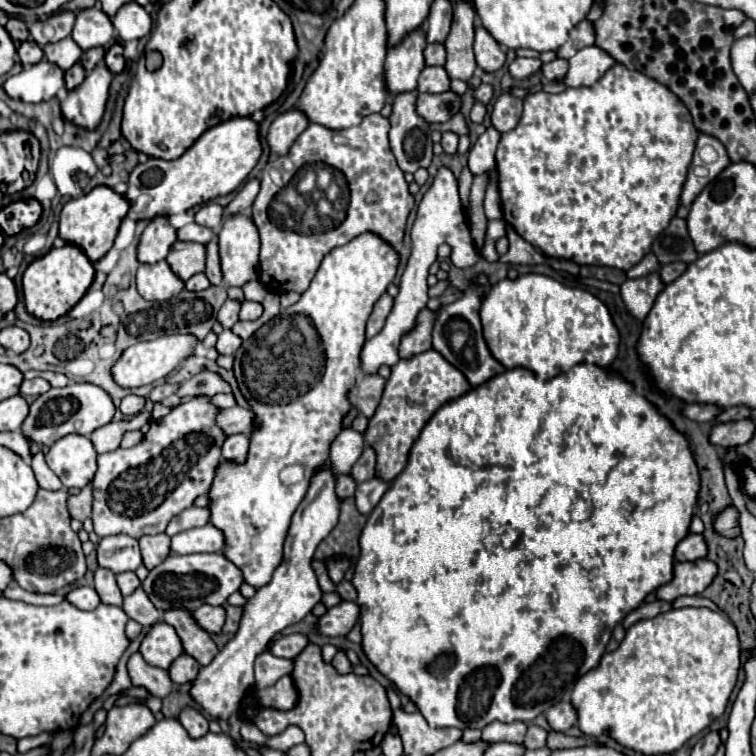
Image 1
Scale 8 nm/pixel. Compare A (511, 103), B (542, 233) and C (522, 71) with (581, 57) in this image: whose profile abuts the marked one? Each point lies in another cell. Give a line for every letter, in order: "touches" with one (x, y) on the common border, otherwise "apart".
A: apart
B: touches (595, 82)
C: apart

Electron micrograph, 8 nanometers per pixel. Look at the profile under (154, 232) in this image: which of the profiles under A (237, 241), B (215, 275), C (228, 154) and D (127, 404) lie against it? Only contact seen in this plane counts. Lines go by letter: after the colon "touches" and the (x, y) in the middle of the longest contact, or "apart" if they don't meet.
A: apart
B: apart
C: touches (160, 214)
D: apart

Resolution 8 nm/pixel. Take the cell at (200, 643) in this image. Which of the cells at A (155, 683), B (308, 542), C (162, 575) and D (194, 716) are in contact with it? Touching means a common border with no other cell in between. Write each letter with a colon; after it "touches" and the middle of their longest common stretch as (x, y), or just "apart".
A: apart
B: touches (211, 660)
C: touches (178, 607)
D: apart

